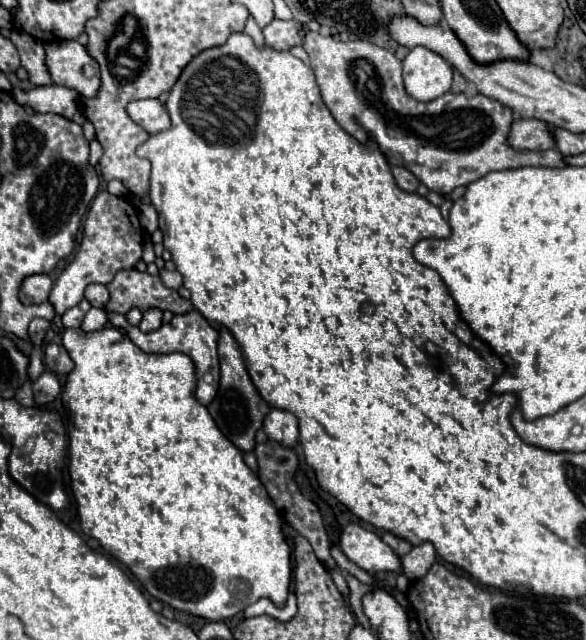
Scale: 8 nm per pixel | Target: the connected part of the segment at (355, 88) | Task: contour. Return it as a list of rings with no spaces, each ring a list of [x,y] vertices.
[[[277,18],[263,29],[263,34],[266,45],[275,50],[303,46],[311,58],[323,102],[339,126],[361,142],[365,142],[369,134],[375,136],[391,164],[399,160],[399,166],[411,170],[429,190],[449,194],[453,188],[467,186],[493,170],[567,166],[563,154],[557,150],[519,152],[509,148],[507,134],[513,122],[513,110],[483,94],[467,98],[465,94],[447,92],[433,102],[413,100],[403,88],[401,60],[371,42],[341,42],[313,30],[307,30],[305,36],[301,36],[295,20]]]

